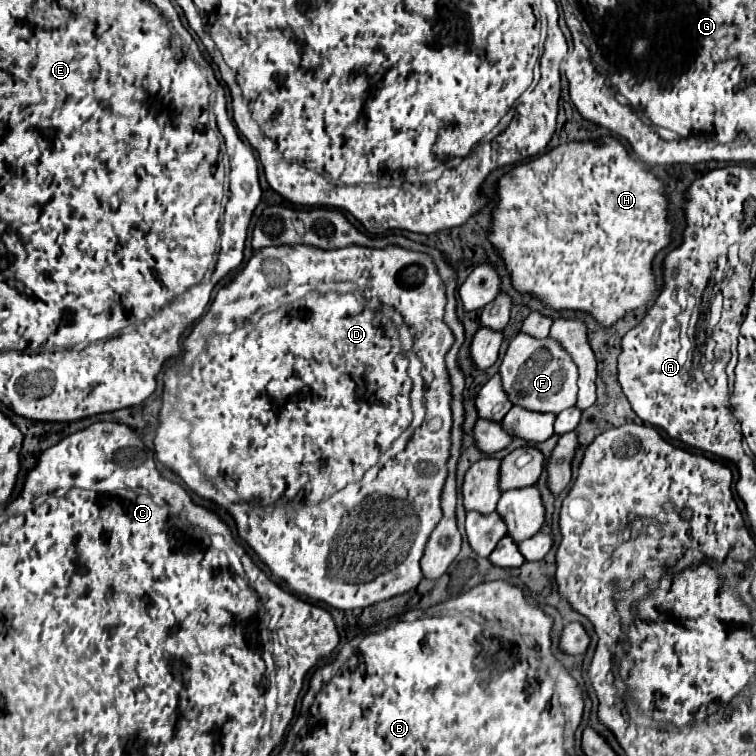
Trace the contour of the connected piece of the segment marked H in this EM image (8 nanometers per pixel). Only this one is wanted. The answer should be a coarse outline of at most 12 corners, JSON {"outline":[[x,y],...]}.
{"outline":[[619,141],[501,177],[519,291],[601,325],[643,307],[663,183]]}

